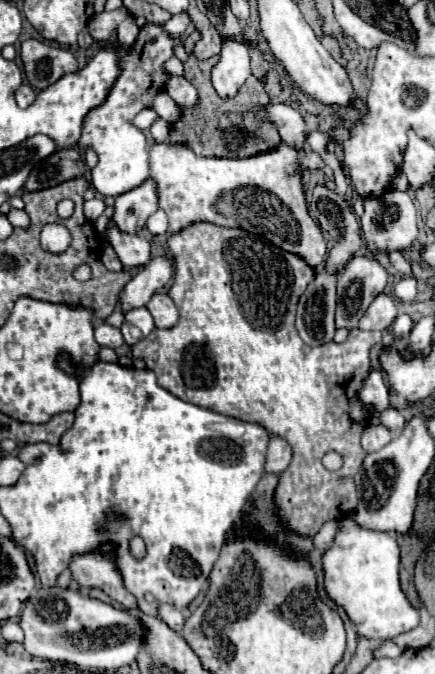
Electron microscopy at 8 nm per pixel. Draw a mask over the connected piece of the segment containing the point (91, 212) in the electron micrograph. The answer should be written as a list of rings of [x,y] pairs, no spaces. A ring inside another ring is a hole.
[[[94,198],[94,200],[84,202],[84,216],[86,216],[86,220],[88,222],[96,222],[102,216],[104,208],[106,208],[106,204],[100,198]]]

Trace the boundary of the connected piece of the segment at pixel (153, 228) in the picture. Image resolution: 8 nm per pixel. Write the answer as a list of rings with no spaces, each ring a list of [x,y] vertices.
[[[156,210],[148,220],[146,220],[146,228],[150,230],[150,234],[158,236],[158,234],[166,234],[168,228],[168,218],[164,210]]]

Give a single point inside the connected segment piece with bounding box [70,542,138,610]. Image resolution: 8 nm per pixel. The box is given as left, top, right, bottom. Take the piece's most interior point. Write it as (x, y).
(97, 569)

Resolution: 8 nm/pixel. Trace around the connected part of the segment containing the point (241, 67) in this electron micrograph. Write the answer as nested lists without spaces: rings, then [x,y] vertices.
[[[224,42],[220,62],[212,70],[212,84],[222,98],[232,98],[252,76],[248,48],[238,42]]]

